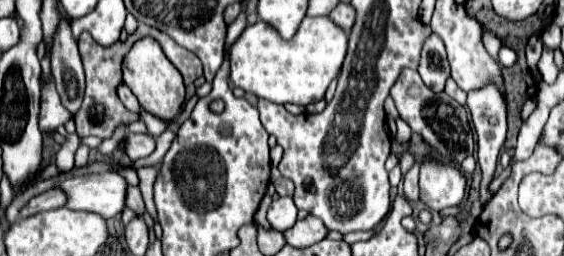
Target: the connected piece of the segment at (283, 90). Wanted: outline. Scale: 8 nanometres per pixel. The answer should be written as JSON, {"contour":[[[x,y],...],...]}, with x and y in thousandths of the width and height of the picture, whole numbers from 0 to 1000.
{"contour":[[[541,66],[537,98],[527,113],[523,145],[505,160],[473,98],[470,82],[456,82],[452,98],[438,98],[427,145],[417,160],[417,176],[406,199],[410,223],[410,324],[417,340],[427,340],[438,363],[449,363],[463,387],[473,387],[480,402],[527,402],[527,410],[548,410],[566,387],[573,387],[583,324],[601,301],[601,262],[608,254],[608,223],[615,215],[615,129],[601,113],[583,66]]]}

